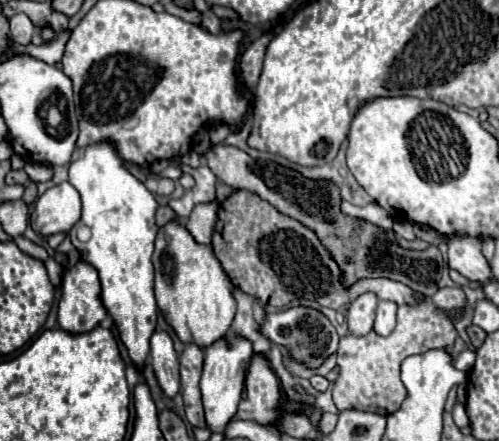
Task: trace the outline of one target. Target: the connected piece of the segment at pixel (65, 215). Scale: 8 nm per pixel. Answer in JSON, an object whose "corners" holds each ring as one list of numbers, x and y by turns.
{"corners":[[60,183,50,187,38,201,34,203,34,213,30,217,30,225,36,233,54,235,68,233,72,225,80,219,80,195,68,183]]}

